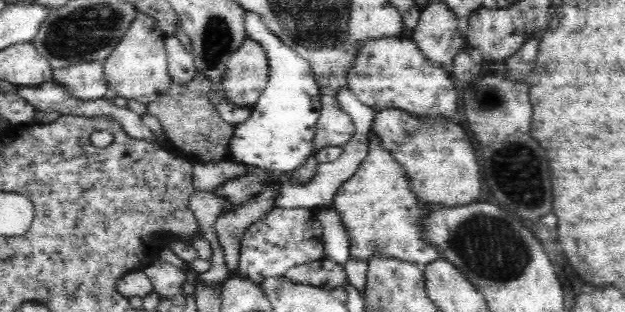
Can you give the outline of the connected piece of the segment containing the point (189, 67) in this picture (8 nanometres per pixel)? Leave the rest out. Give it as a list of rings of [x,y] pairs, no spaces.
[[[166,35],[164,40],[168,57],[168,76],[178,85],[186,85],[199,73],[193,55],[175,35]]]

